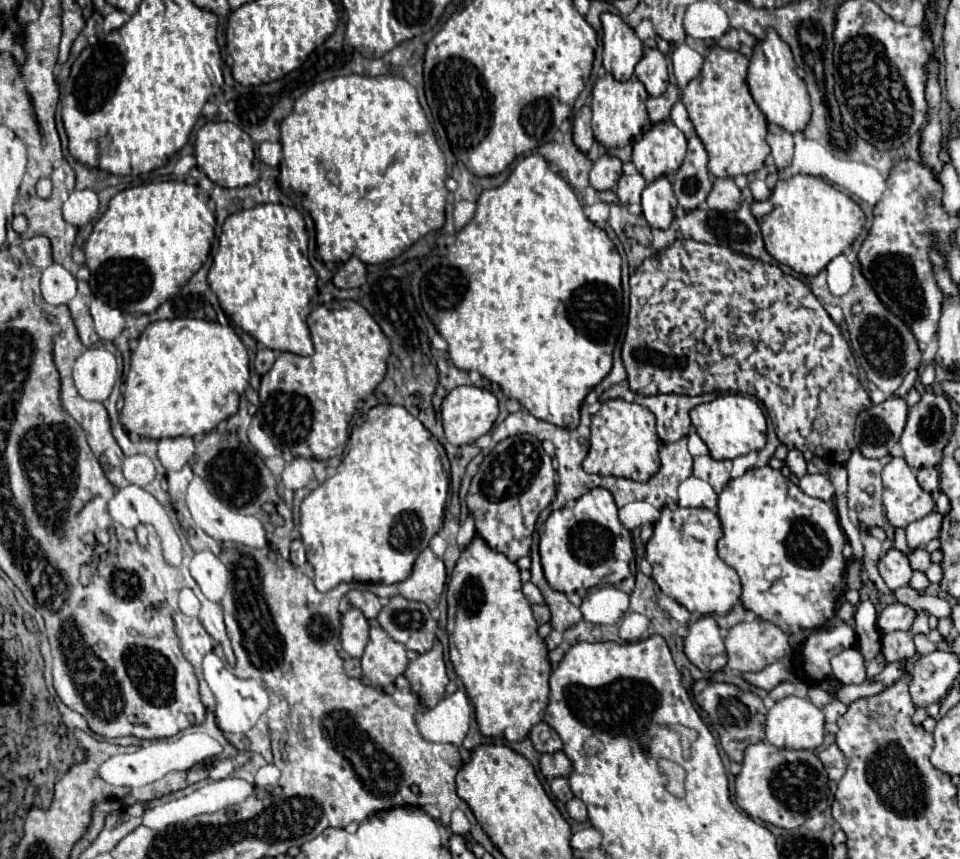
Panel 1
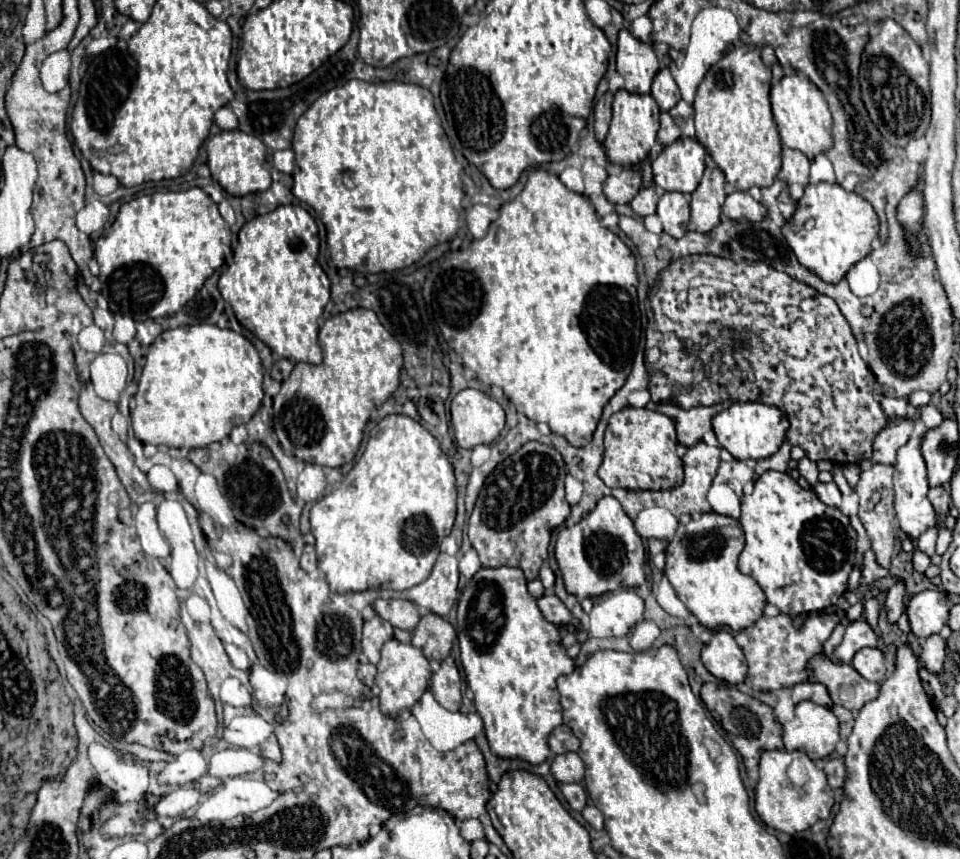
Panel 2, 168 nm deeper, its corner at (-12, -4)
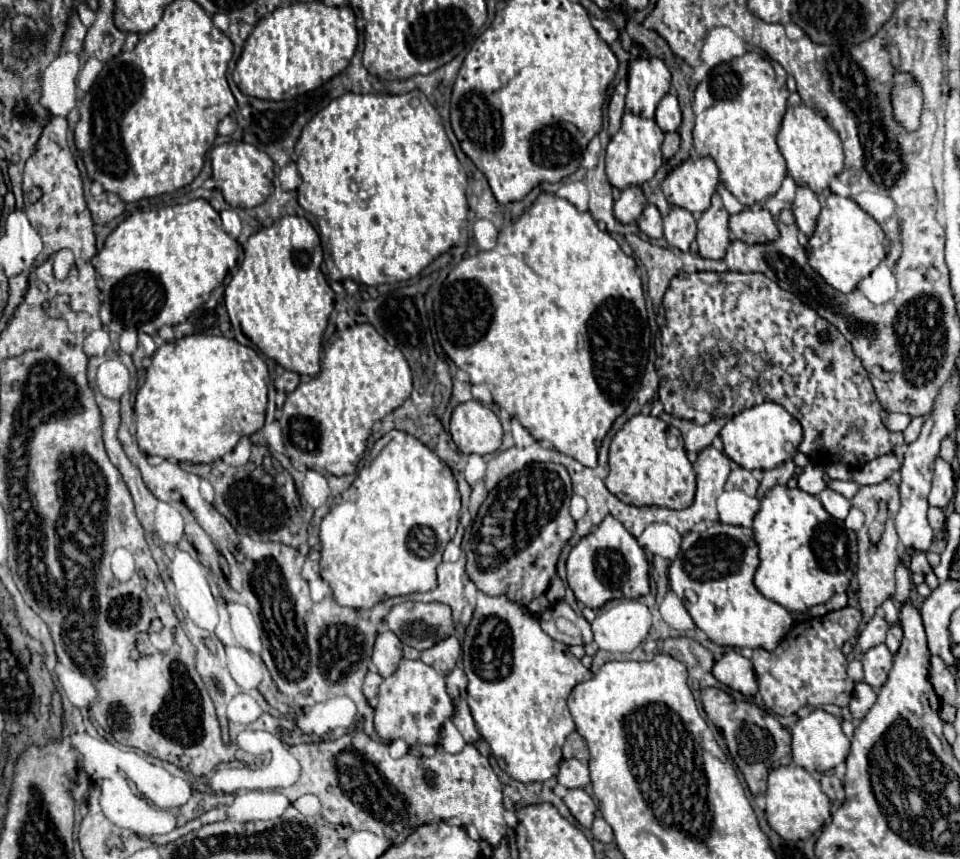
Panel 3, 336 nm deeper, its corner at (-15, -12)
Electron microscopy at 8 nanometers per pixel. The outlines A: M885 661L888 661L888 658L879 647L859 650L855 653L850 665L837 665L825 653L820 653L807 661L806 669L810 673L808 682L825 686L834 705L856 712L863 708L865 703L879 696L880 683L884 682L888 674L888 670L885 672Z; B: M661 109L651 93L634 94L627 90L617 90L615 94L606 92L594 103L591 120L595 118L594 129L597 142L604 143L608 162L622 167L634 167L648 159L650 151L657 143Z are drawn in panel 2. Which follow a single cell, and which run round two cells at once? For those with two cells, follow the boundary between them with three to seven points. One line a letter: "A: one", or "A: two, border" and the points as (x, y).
A: two, border (850, 665), (868, 681), (879, 683)
B: two, border (614, 94), (611, 101), (611, 117), (604, 142)

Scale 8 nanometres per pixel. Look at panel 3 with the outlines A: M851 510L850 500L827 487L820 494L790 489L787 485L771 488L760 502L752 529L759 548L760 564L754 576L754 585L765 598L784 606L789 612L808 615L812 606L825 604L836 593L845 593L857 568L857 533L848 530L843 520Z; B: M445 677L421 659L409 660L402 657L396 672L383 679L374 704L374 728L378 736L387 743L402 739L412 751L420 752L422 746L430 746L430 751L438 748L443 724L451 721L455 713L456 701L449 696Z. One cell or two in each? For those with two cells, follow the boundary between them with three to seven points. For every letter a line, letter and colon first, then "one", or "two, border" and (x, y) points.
A: two, border (818, 495), (817, 497), (823, 507), (842, 521)
B: one

